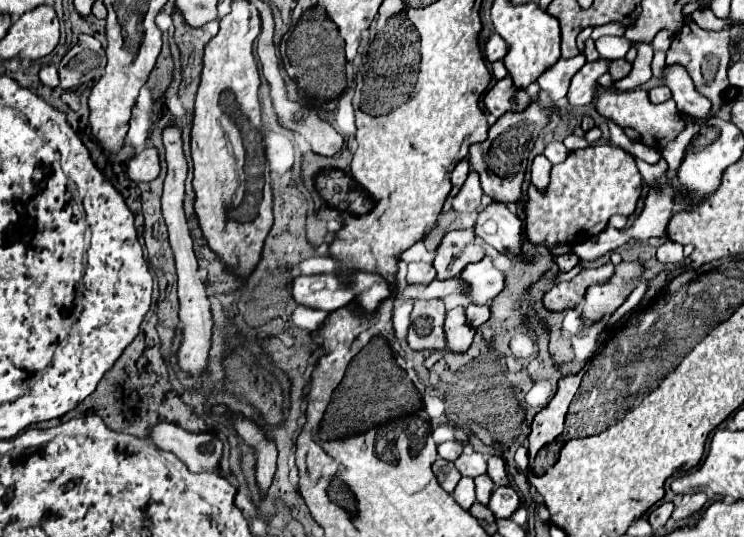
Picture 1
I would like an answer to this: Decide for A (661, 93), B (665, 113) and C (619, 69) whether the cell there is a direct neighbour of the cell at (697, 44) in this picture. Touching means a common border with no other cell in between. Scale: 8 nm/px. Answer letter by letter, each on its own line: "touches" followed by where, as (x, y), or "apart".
A: apart
B: apart
C: apart

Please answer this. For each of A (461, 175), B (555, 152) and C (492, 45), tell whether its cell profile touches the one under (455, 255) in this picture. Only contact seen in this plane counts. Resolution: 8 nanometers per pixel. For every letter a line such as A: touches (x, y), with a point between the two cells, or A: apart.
A: apart
B: apart
C: apart

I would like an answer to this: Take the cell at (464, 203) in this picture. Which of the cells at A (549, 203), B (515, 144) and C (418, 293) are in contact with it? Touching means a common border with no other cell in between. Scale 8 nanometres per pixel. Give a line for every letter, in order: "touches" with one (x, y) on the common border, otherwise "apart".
A: apart
B: touches (479, 179)
C: apart

